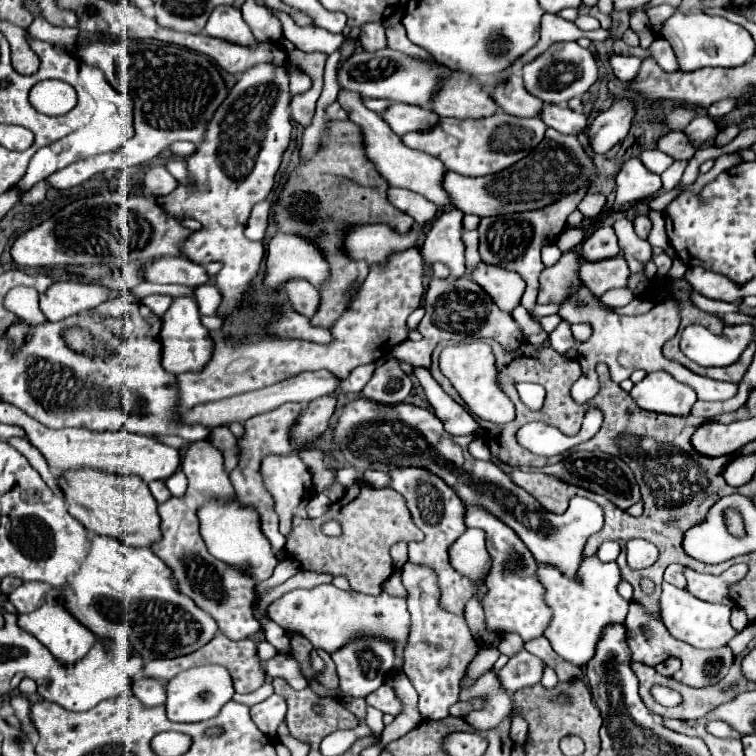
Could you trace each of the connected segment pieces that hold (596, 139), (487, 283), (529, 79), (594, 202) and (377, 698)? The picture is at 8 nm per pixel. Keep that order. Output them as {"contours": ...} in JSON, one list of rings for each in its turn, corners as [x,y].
{"contours":[[[[624,98],[614,102],[606,112],[600,112],[588,126],[588,144],[594,154],[608,152],[616,142],[620,142],[630,128],[634,116],[634,102]]],[[[480,262],[472,272],[470,278],[484,288],[484,292],[496,302],[498,308],[504,312],[512,312],[522,298],[524,282],[518,272],[510,272],[506,268],[498,268],[486,262]]],[[[562,42],[562,44],[552,44],[548,52],[538,56],[534,62],[526,64],[522,68],[522,76],[524,76],[524,86],[532,96],[540,98],[542,102],[564,104],[574,96],[582,96],[596,82],[598,68],[594,56],[588,50],[580,48],[576,42]]],[[[588,192],[584,196],[584,200],[578,204],[578,210],[584,214],[584,216],[596,216],[598,212],[602,212],[606,206],[606,196],[604,194],[592,194]]],[[[382,684],[380,688],[369,694],[365,700],[367,705],[378,708],[380,712],[386,712],[386,714],[392,714],[392,716],[396,716],[400,712],[400,702],[398,702],[394,690],[388,684]]]]}

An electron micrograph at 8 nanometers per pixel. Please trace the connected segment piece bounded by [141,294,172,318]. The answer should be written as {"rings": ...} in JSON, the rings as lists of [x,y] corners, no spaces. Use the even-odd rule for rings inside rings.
{"rings":[[[151,294],[142,299],[142,304],[150,307],[151,311],[154,312],[156,316],[164,316],[164,312],[168,310],[172,298],[170,296],[162,296],[162,294]],[[152,298],[152,300],[150,300]]]}

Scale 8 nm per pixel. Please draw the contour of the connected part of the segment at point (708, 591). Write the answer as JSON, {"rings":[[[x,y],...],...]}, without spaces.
{"rings":[[[734,564],[722,576],[710,576],[710,574],[700,574],[690,568],[684,568],[684,572],[688,572],[688,588],[686,590],[706,602],[726,602],[728,604],[730,602],[728,586],[732,582],[742,580],[746,570],[748,570],[746,564]]]}

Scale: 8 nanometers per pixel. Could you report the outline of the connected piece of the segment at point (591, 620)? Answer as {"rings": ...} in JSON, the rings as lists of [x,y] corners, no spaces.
{"rings":[[[596,556],[582,560],[576,578],[564,576],[552,564],[540,564],[536,576],[544,586],[544,602],[552,610],[552,620],[544,630],[544,636],[550,640],[554,652],[564,660],[586,666],[596,654],[596,644],[602,638],[604,626],[624,624],[628,614],[628,602],[616,592],[620,582],[620,568],[616,562],[600,562]]]}

